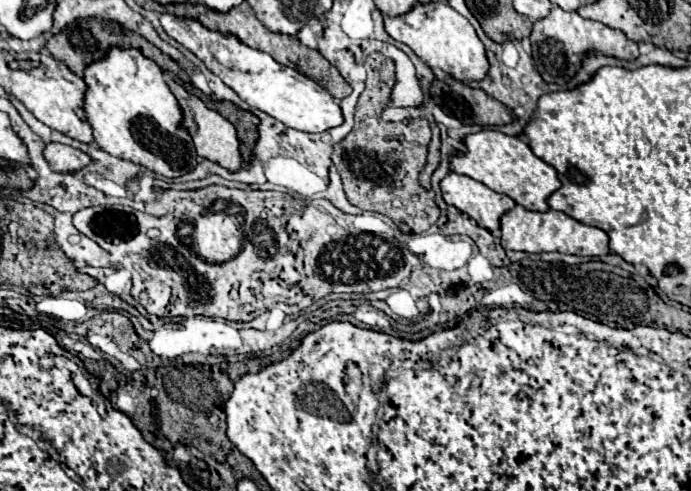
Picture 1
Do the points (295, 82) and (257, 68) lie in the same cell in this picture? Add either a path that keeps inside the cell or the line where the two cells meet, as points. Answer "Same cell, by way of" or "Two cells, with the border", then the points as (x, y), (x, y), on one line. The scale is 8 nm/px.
Same cell, by way of (275, 80), (267, 64)

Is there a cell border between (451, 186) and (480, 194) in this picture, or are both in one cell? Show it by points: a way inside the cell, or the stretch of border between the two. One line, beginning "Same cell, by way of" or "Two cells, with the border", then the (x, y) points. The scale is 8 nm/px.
Same cell, by way of (466, 187)

